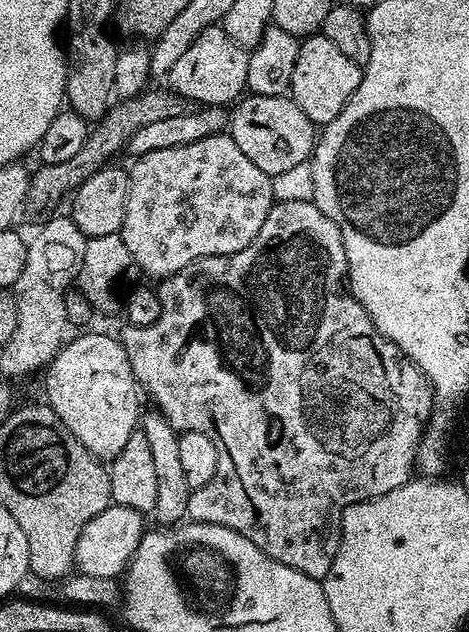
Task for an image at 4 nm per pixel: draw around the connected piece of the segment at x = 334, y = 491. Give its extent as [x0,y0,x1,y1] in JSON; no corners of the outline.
[120,201,436,581]

